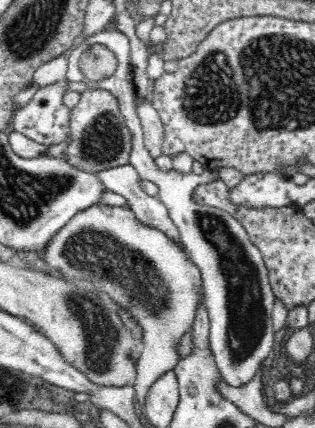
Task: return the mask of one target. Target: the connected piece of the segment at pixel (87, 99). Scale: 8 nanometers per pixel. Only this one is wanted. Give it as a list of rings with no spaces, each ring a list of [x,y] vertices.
[[[88,89],[79,94],[79,103],[71,110],[68,146],[61,155],[72,165],[95,173],[113,166],[122,166],[129,161],[131,134],[118,99],[106,89]]]

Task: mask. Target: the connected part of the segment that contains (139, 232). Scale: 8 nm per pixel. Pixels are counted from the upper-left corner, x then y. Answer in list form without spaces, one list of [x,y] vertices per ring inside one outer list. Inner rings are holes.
[[[96,203],[86,210],[79,211],[53,239],[44,252],[44,261],[54,268],[55,275],[64,276],[66,281],[85,285],[114,311],[128,312],[130,320],[141,330],[139,345],[141,355],[137,362],[137,377],[133,387],[140,405],[143,404],[148,389],[164,372],[172,370],[181,360],[178,346],[182,345],[184,336],[194,328],[194,320],[204,302],[204,284],[202,272],[183,244],[169,238],[169,235],[147,226],[137,218],[130,207],[108,206]]]

